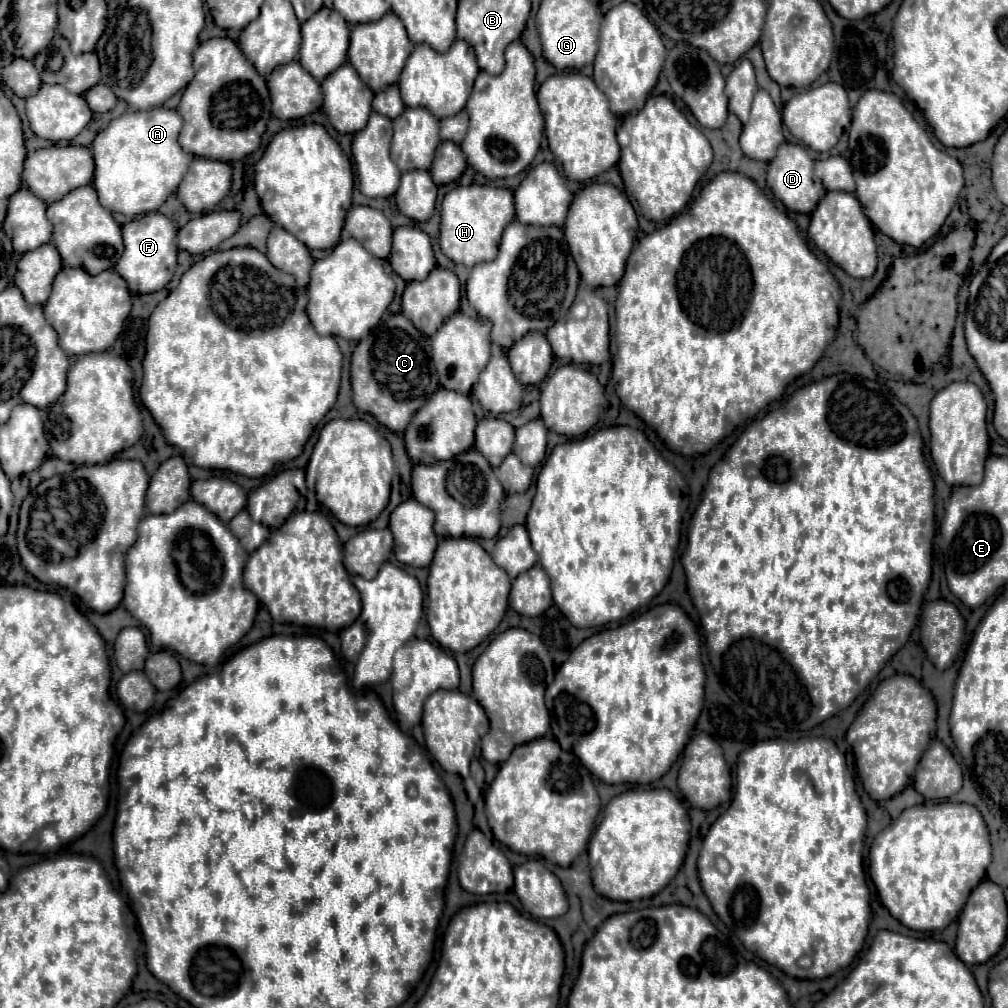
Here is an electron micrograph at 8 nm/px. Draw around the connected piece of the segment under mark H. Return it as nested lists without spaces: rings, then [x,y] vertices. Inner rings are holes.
[[[482,184],[456,186],[442,200],[440,212],[440,248],[442,252],[462,266],[476,266],[496,258],[496,248],[500,244],[502,230],[514,220],[512,190],[492,188]]]

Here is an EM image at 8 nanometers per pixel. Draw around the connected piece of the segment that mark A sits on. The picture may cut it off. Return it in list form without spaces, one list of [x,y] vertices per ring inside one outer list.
[[[154,108],[148,112],[128,110],[100,130],[90,146],[96,162],[94,188],[100,204],[126,216],[158,210],[164,200],[176,192],[188,164],[194,158],[178,144],[180,128],[182,116],[178,110]]]

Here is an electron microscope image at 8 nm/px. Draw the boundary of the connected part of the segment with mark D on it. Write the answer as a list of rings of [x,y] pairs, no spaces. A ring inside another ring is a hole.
[[[784,142],[778,148],[776,158],[770,162],[768,166],[768,178],[766,184],[770,186],[772,194],[788,208],[794,212],[802,212],[802,214],[810,214],[818,200],[820,200],[820,190],[814,184],[814,160],[808,156],[806,148],[800,144],[790,144]]]

